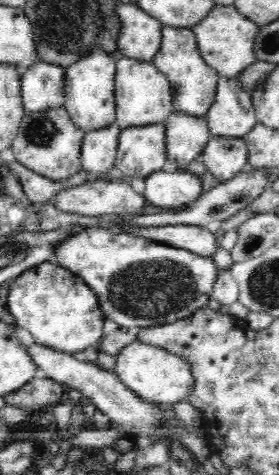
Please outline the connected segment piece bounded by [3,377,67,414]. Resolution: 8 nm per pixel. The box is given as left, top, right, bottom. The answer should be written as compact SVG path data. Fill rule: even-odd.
M49 377L46 379L32 378L22 388L3 395L3 399L5 404L23 408L31 414L39 412L49 404L58 403L66 392L66 386Z

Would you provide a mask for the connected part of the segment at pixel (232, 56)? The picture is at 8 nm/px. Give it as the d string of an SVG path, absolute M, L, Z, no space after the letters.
M215 5L208 16L200 24L194 24L192 31L196 35L199 53L203 56L206 64L213 68L219 76L237 78L248 65L257 61L253 50L253 41L260 27L248 20L234 5Z

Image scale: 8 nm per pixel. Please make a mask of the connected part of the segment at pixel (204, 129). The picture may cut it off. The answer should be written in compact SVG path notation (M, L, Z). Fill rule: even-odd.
M178 111L165 120L167 163L161 169L172 172L185 169L212 137L204 116L192 116Z

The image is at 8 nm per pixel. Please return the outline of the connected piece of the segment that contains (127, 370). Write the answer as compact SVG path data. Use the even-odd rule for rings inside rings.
M143 341L132 342L120 352L115 367L115 373L122 383L136 392L140 398L153 404L174 405L176 402L186 402L189 393L192 392L194 377L190 365L176 352L168 352L166 348L160 348L156 344L144 344Z

